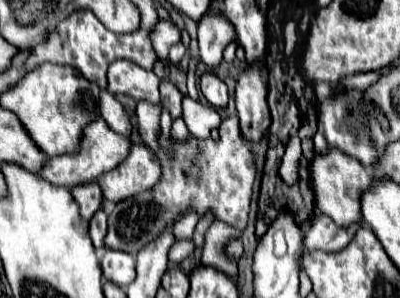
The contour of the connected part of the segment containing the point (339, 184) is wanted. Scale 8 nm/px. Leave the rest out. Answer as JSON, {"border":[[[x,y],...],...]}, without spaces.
{"border":[[[330,148],[328,154],[314,156],[314,160],[310,162],[310,176],[312,188],[316,188],[316,208],[320,212],[328,214],[340,228],[362,222],[360,196],[372,186],[372,176],[358,160],[352,160],[352,156],[344,156],[342,152]]]}

